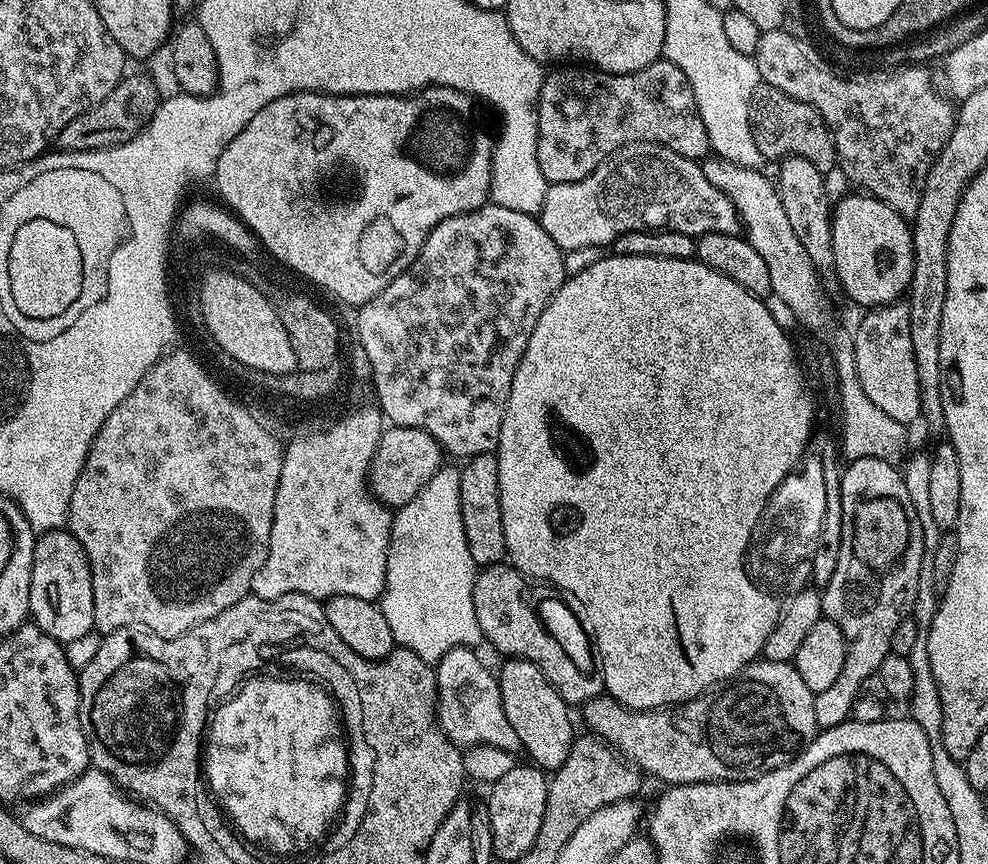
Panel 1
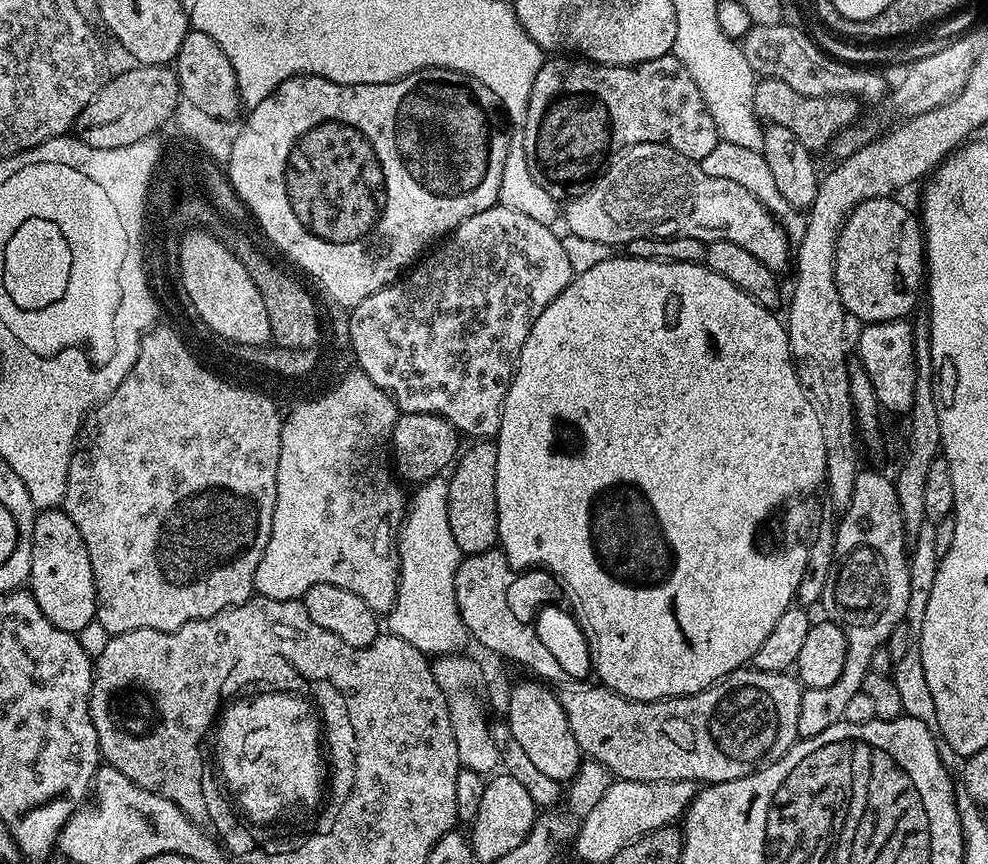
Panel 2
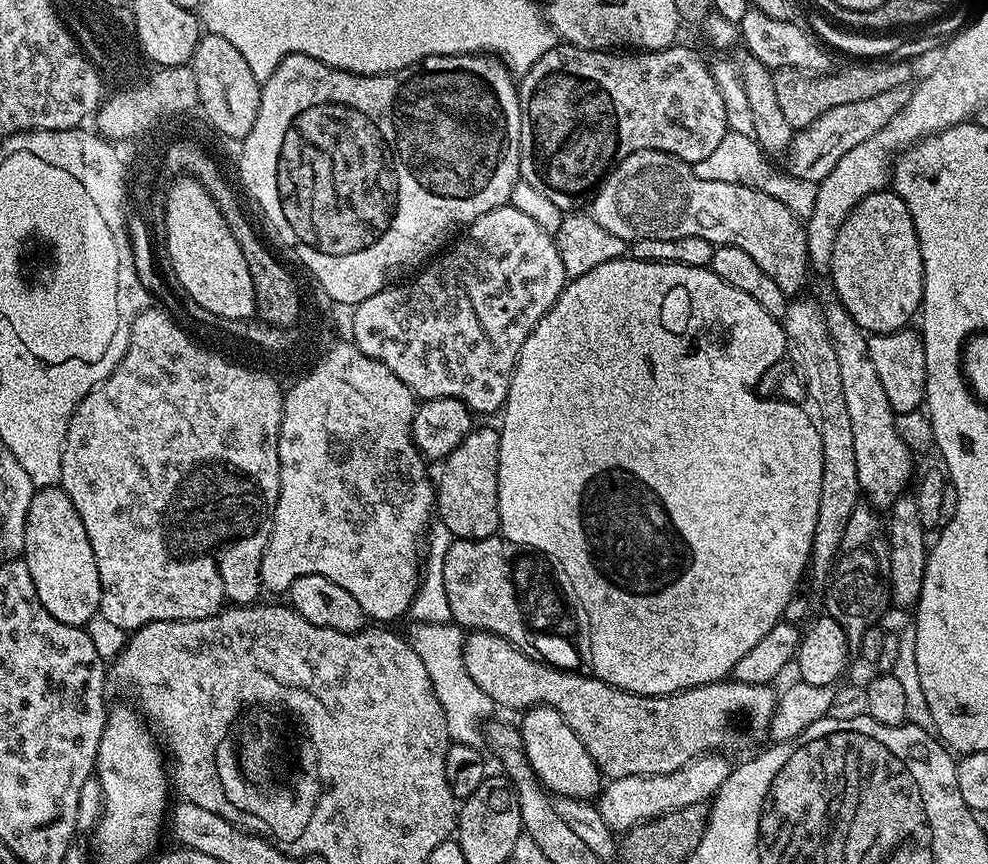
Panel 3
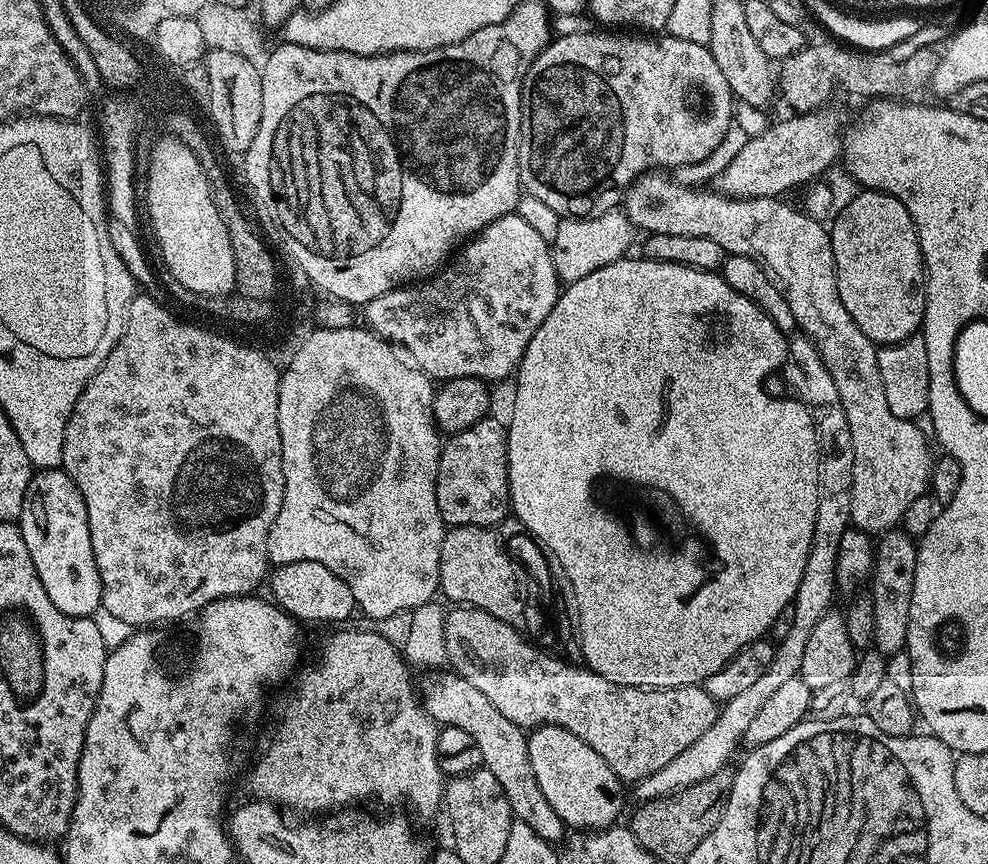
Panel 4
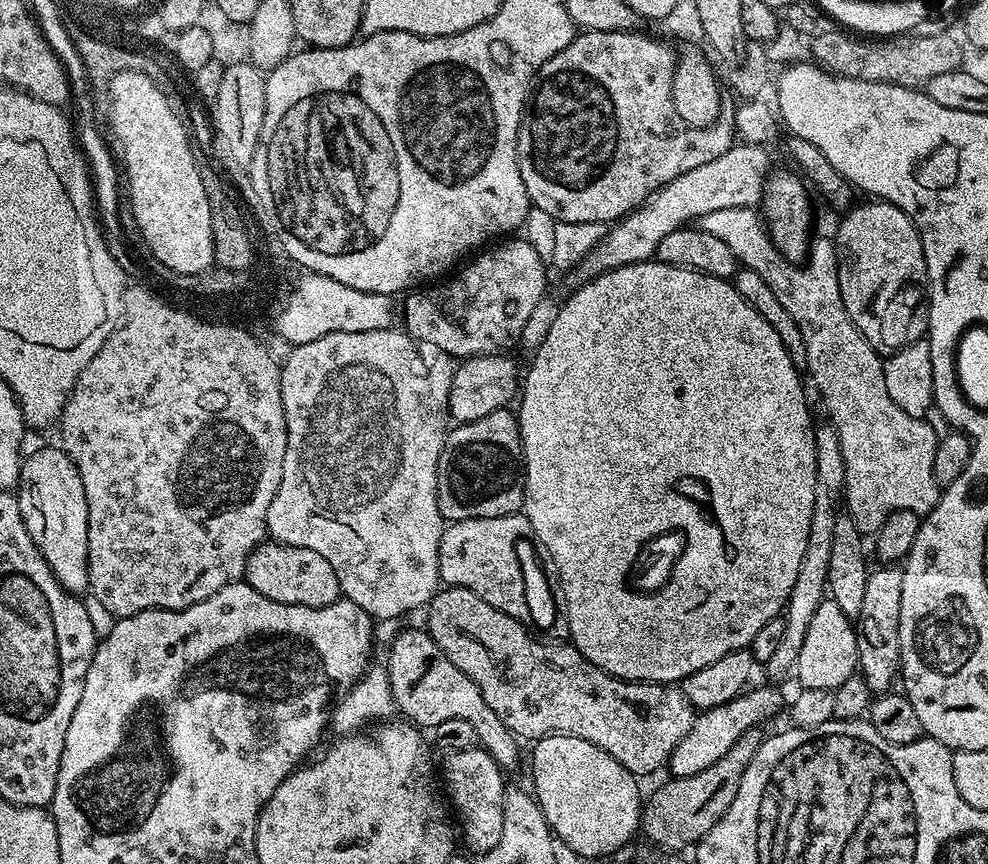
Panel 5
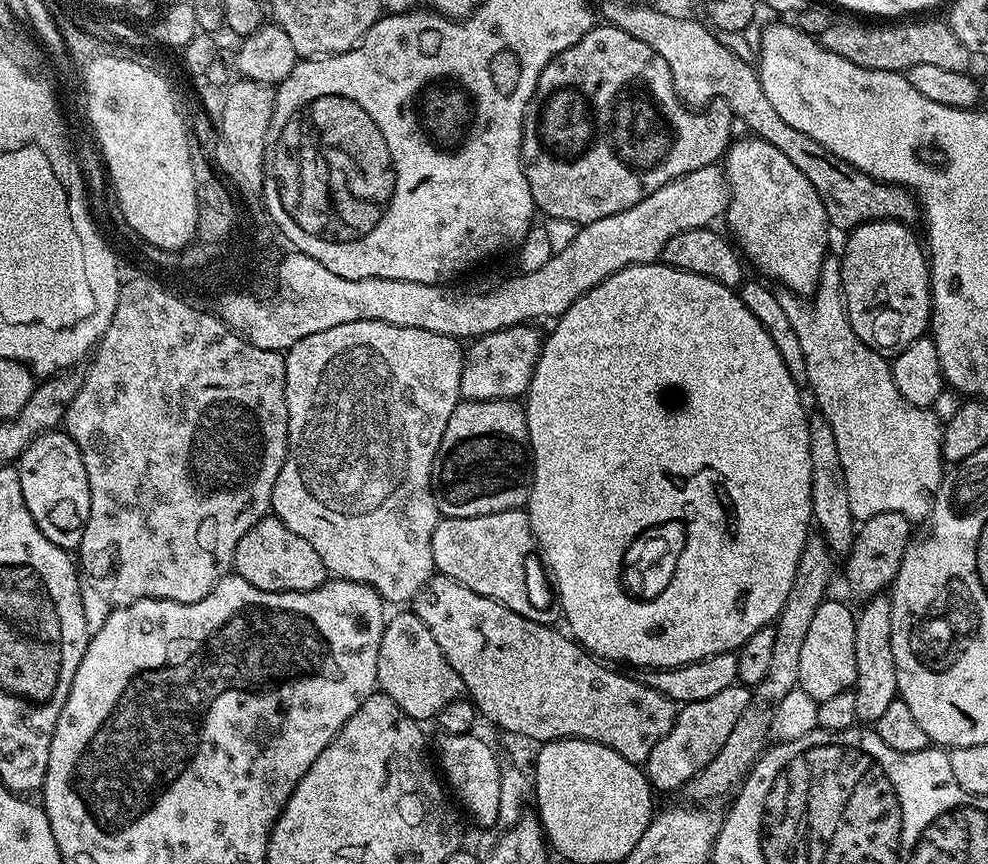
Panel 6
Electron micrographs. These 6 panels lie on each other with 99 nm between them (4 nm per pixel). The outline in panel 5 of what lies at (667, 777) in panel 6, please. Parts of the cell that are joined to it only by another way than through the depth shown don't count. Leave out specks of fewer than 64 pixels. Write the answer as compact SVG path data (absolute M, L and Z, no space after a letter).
M754 688L745 691L738 698L734 698L722 706L705 708L697 715L686 738L682 738L682 742L678 742L678 746L674 746L668 759L666 768L667 771L672 771L669 773L673 777L698 774L702 770L706 770L706 766L714 766L714 762L718 762L718 758L722 758L722 754L726 754L726 750L730 750L730 746L734 746L734 742L738 742L738 738L742 738L742 734L746 734L746 730L760 728L763 720L770 719L783 704L785 707L786 700L780 697L778 689Z

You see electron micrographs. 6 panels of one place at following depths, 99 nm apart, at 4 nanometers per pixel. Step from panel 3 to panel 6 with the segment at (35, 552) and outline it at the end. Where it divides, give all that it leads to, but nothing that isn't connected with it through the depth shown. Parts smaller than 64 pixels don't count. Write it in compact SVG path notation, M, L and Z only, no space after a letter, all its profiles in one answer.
M63 430L47 432L30 442L18 461L20 481L22 482L22 498L26 498L26 510L34 518L38 530L50 538L59 548L72 550L77 547L84 533L84 527L90 514L90 486L86 478L86 466L82 462L82 454L68 433Z

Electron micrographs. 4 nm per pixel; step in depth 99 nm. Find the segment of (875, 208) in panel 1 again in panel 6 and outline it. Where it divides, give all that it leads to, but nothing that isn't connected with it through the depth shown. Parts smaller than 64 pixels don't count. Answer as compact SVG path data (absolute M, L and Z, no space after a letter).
M871 220L865 224L859 224L856 228L851 229L847 233L848 241L844 244L844 256L839 257L840 273L842 274L842 290L844 291L844 308L848 312L848 321L854 330L854 334L858 334L858 338L862 338L862 342L866 346L870 346L875 352L881 354L895 354L901 352L906 346L910 346L910 342L921 339L929 331L930 317L932 314L932 286L930 283L930 265L925 249L916 241L916 236L911 232L907 223L899 220Z

